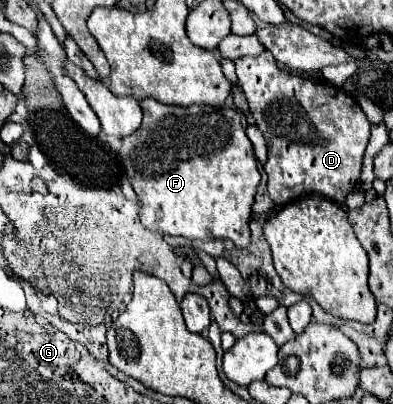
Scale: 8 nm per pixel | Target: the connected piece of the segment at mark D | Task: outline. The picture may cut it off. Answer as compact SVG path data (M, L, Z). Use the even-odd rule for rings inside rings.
M269 51L259 57L241 57L235 65L239 87L247 97L255 125L267 141L269 159L265 173L269 177L271 201L287 205L303 195L319 193L343 203L347 193L359 183L361 161L369 143L371 127L359 103L341 87L317 83L281 69Z

